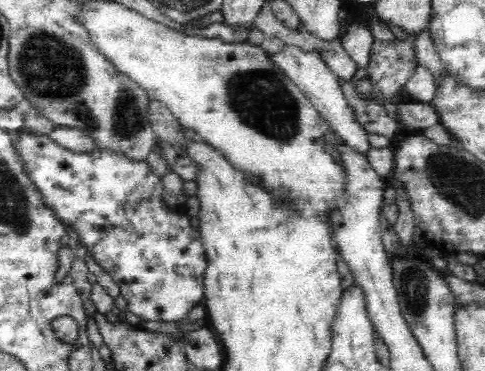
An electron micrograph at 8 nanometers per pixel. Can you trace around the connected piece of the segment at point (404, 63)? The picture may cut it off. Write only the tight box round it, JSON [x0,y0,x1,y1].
[359,34,420,103]

